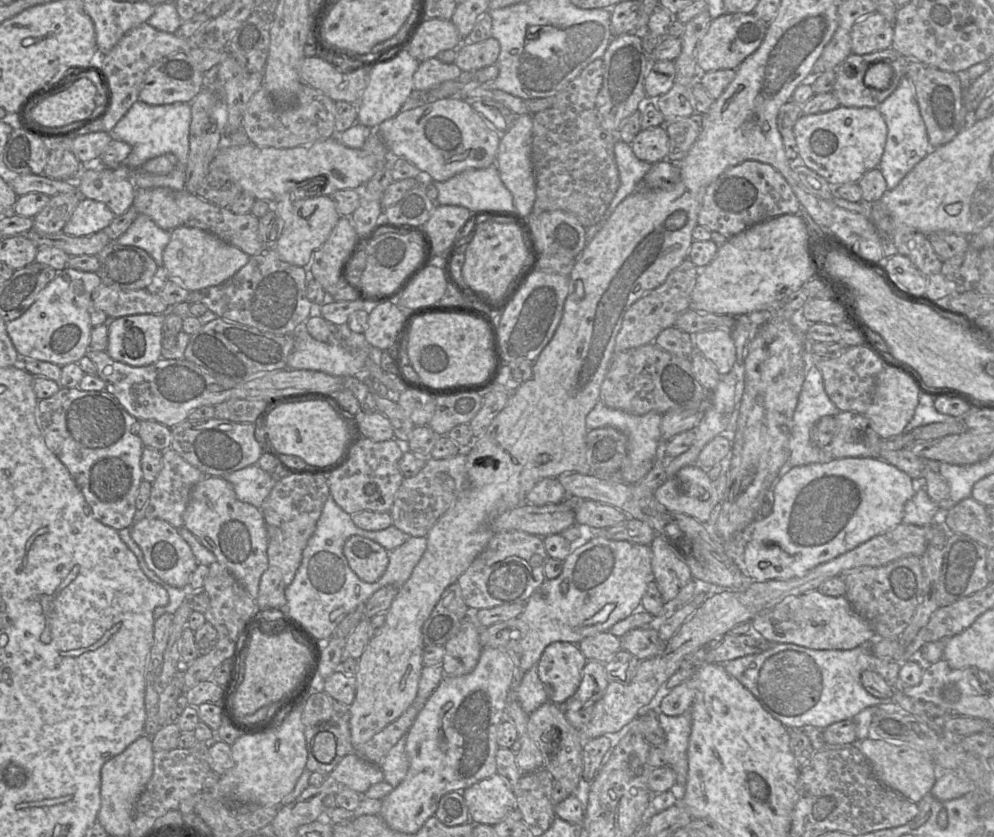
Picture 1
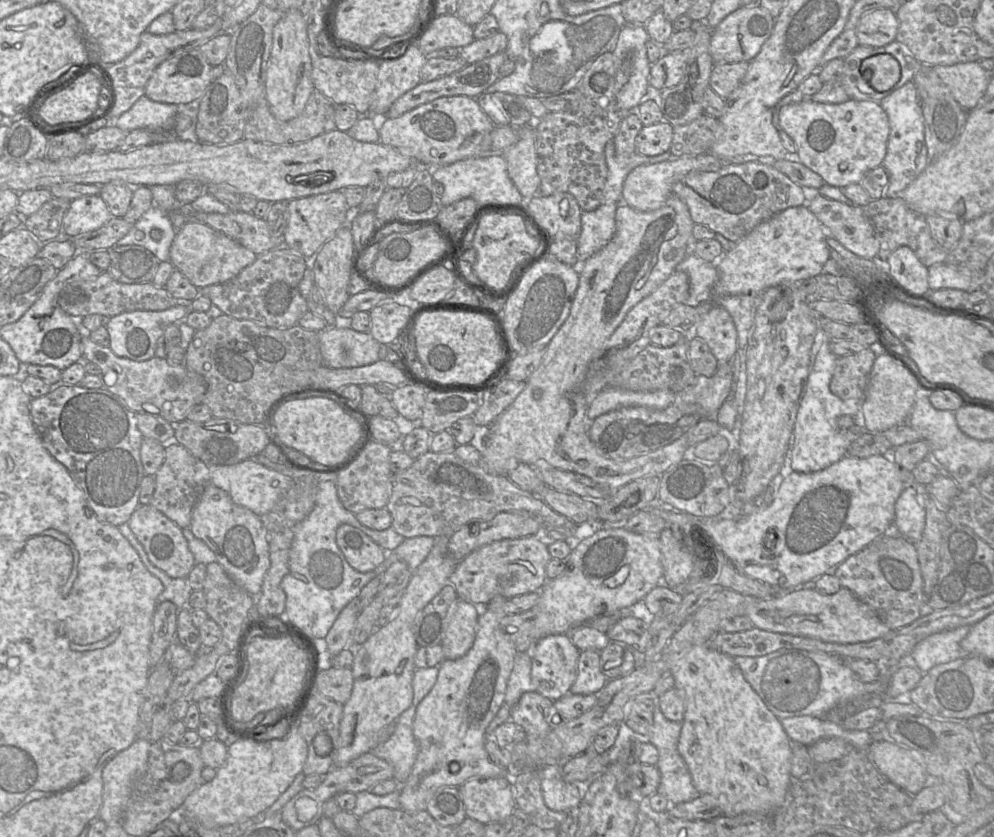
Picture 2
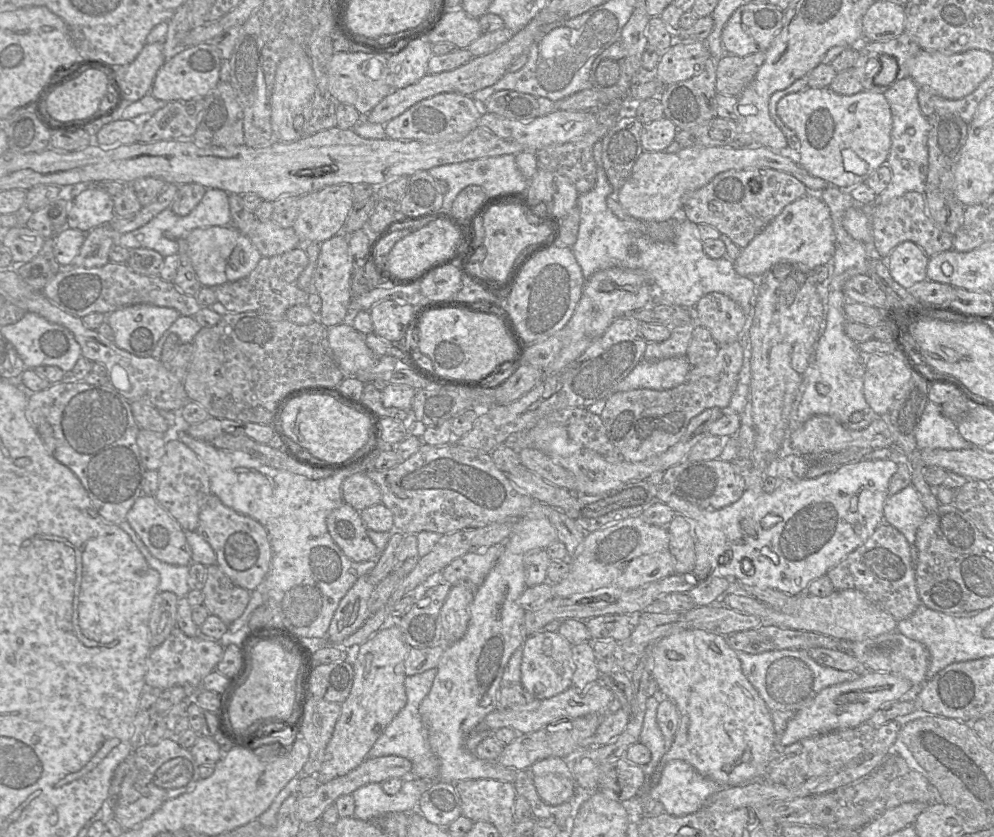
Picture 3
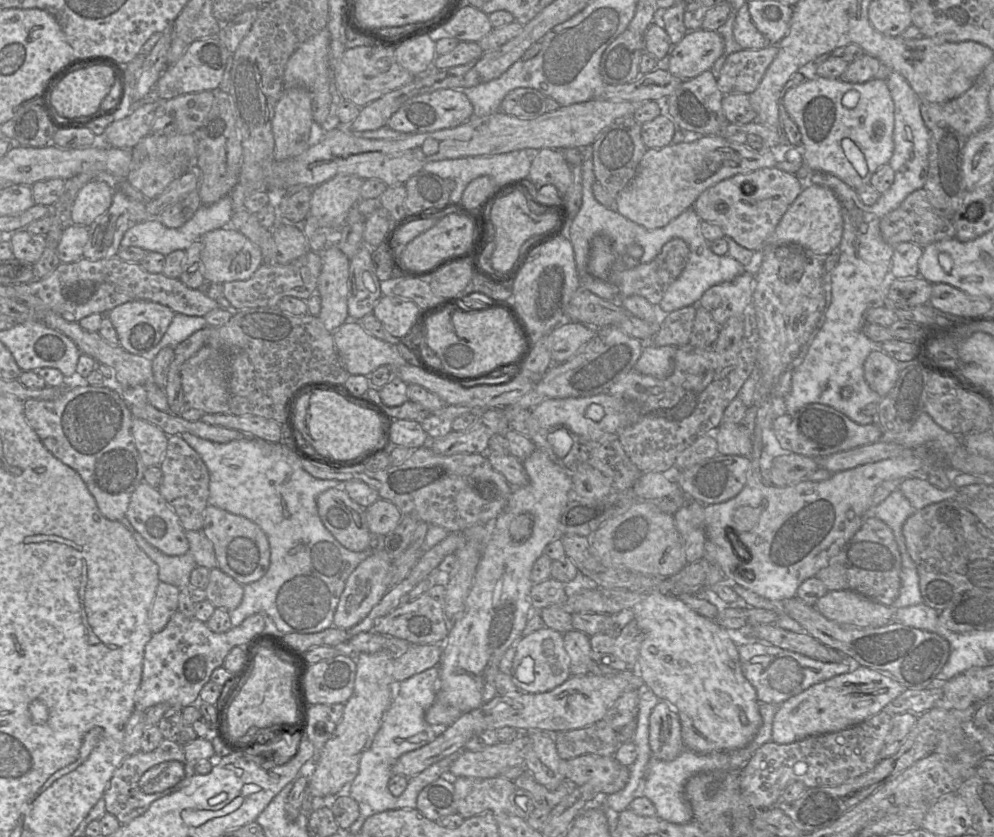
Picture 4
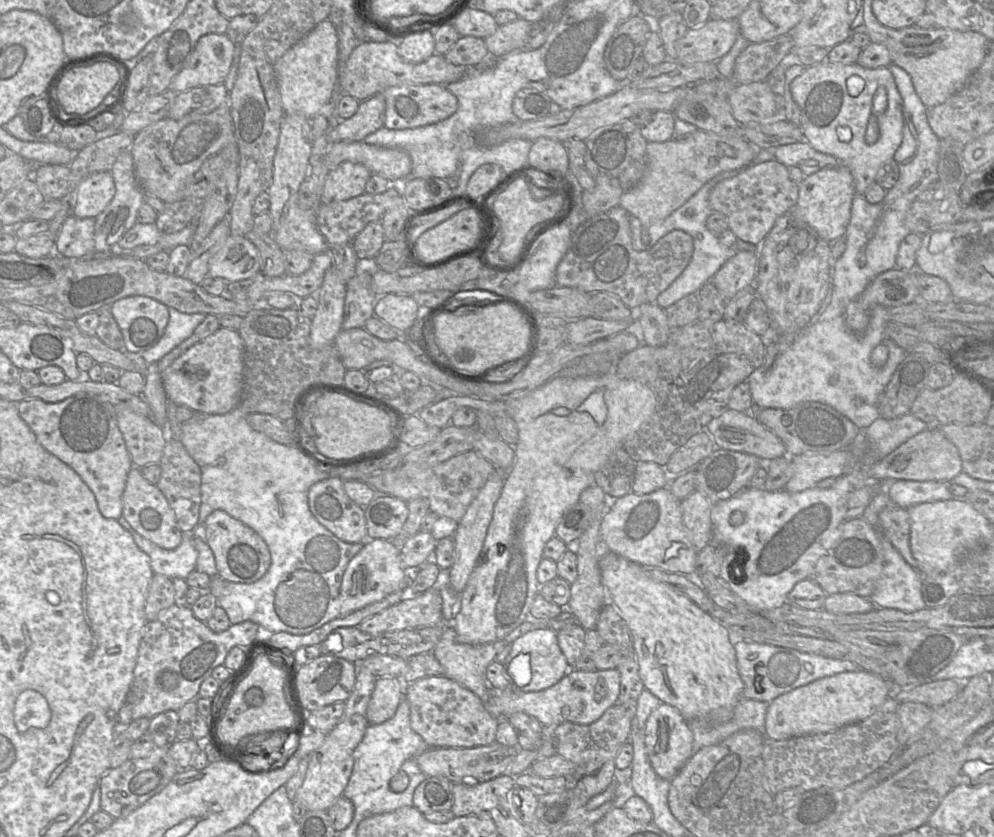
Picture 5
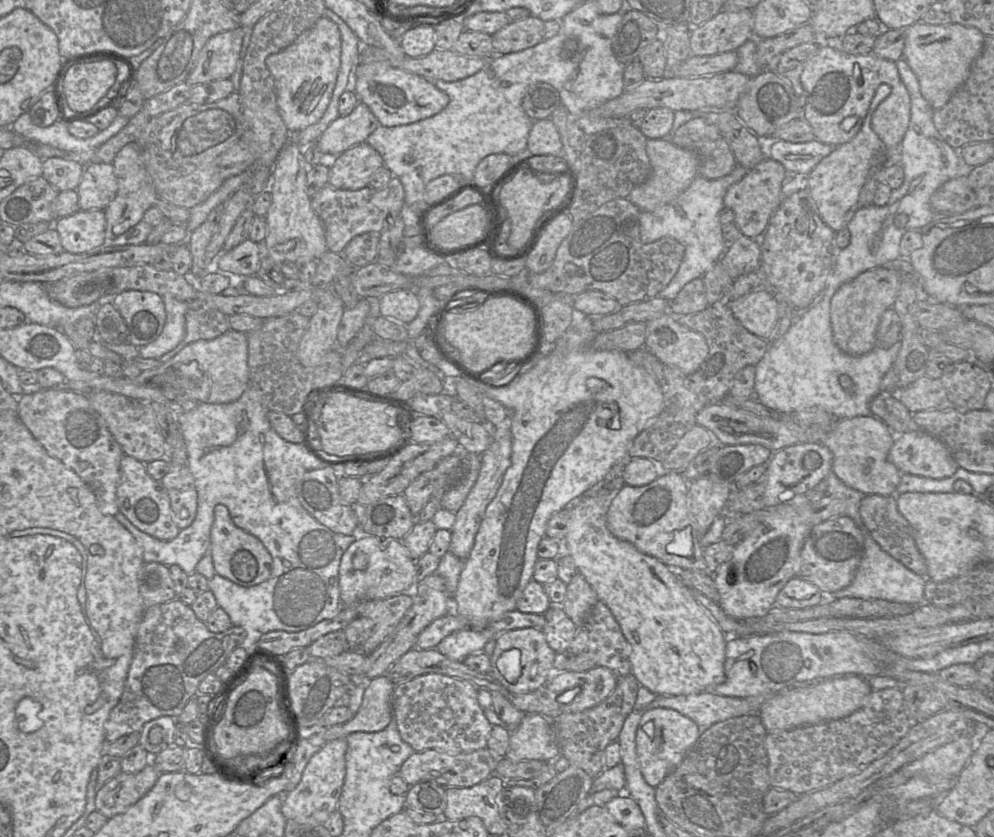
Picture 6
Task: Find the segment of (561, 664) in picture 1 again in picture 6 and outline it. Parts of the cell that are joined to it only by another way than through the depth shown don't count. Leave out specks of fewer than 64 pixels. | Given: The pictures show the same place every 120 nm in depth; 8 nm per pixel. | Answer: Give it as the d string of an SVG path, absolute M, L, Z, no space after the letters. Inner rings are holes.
M529 627L510 630L497 636L497 645L491 655L492 673L513 694L524 694L545 686L553 676L556 652L549 646L542 629ZM518 648L522 652L522 674L516 682L510 682L499 668L499 660L505 652Z

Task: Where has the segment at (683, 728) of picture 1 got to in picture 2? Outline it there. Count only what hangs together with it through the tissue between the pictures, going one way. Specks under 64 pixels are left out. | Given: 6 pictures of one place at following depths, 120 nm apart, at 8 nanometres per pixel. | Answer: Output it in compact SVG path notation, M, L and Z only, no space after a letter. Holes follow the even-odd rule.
M655 699L654 727L651 727L649 738L641 738L641 739L651 739L650 743L653 744L659 752L659 760L655 766L660 772L661 780L656 794L666 797L671 803L671 805L679 804L682 802L688 802L700 796L698 791L694 787L689 769L678 752L678 741L681 734L681 729L682 729L681 722L674 722L665 718L665 716L660 710L658 699Z

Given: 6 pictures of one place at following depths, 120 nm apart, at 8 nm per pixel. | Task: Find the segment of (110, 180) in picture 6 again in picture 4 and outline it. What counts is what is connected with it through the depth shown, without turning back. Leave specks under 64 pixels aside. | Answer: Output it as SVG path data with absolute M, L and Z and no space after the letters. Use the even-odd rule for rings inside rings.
M95 178L87 182L78 192L71 211L71 222L90 226L111 206L114 194L112 181Z

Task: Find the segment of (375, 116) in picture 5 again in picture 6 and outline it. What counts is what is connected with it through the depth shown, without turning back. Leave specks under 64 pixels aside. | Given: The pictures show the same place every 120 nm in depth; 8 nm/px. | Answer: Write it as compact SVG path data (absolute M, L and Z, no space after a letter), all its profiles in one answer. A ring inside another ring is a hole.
M359 102L348 116L334 120L317 140L320 151L332 159L349 148L364 143L380 126L370 108Z

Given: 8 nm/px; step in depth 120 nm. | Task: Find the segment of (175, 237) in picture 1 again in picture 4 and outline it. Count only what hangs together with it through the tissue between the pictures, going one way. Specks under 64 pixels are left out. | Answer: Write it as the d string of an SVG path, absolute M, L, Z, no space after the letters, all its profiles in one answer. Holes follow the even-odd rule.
M230 225L209 231L200 240L203 244L201 261L206 281L224 284L230 281L247 280L263 263L260 248Z

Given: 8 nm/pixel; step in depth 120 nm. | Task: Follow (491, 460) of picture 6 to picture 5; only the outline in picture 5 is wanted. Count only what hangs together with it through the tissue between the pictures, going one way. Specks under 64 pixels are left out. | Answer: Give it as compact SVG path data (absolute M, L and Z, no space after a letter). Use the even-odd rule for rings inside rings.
M495 469L495 472L490 476L478 495L470 503L465 515L457 522L457 527L452 537L454 542L454 558L448 570L448 584L458 594L461 594L465 589L469 577L479 560L487 530L492 520L494 506L500 496L504 479L504 471Z

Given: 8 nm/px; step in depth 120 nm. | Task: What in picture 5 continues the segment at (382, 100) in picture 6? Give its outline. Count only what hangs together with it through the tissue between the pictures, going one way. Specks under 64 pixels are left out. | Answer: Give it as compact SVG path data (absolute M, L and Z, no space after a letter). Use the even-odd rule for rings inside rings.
M399 85L386 88L383 91L385 98L385 122L388 129L411 129L434 124L449 118L458 109L458 99L445 85Z

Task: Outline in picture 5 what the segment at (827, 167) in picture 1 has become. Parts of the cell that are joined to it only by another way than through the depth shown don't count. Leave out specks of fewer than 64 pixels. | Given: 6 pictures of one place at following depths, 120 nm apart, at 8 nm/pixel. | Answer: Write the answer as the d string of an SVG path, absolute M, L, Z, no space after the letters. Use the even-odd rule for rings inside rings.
M822 61L805 67L790 86L792 98L801 112L804 140L815 150L832 155L840 165L847 167L854 179L856 193L864 195L875 182L879 169L894 158L903 139L903 101L889 67L863 68L857 63L842 64ZM858 75L864 80L863 91L852 97L847 91L847 80ZM878 87L884 87L888 96L886 110L878 116L879 138L873 145L865 142L865 132L872 112L872 102Z

